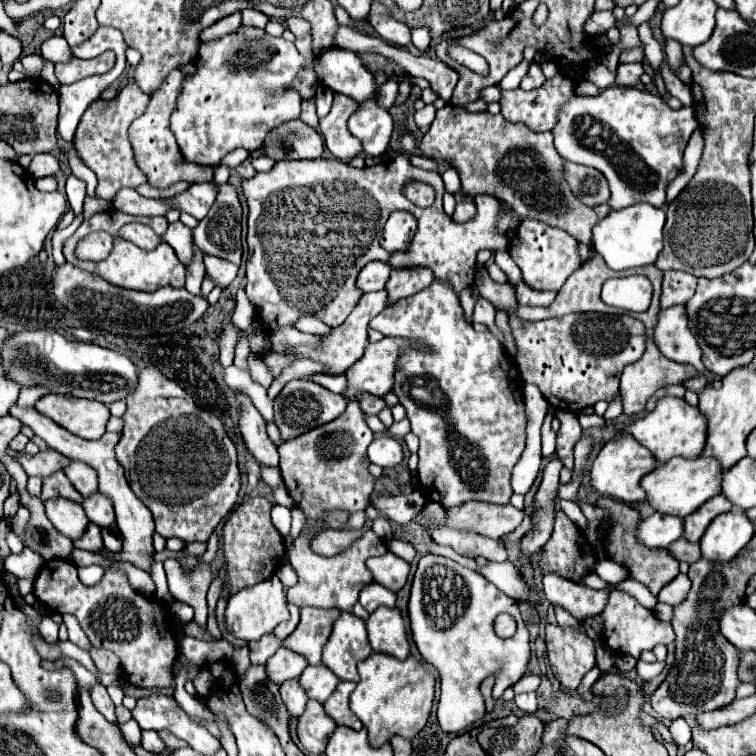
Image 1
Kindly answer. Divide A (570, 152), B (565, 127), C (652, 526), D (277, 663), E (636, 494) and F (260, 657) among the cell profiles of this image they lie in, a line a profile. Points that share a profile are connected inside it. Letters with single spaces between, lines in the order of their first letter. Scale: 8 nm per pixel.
A B
C
D
E
F

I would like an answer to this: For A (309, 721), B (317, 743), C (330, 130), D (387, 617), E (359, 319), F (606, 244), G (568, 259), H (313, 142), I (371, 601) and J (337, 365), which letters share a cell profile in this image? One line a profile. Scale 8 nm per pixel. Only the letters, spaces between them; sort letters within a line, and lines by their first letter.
A B
C
D
E J
F
G
H
I

